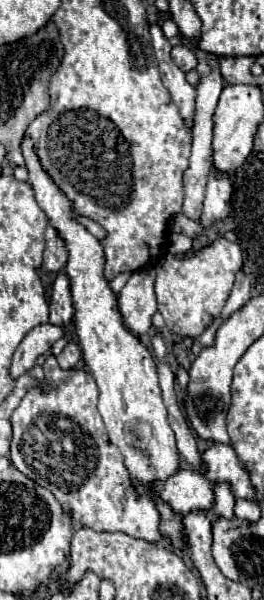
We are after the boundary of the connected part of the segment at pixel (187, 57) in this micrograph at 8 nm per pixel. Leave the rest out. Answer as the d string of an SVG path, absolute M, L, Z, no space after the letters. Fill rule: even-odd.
M177 45L177 47L173 47L171 49L171 57L173 57L173 61L175 61L175 65L181 69L181 71L191 71L191 69L195 69L195 63L197 63L197 57L193 55L193 51L189 51L187 47L183 47L183 45Z

